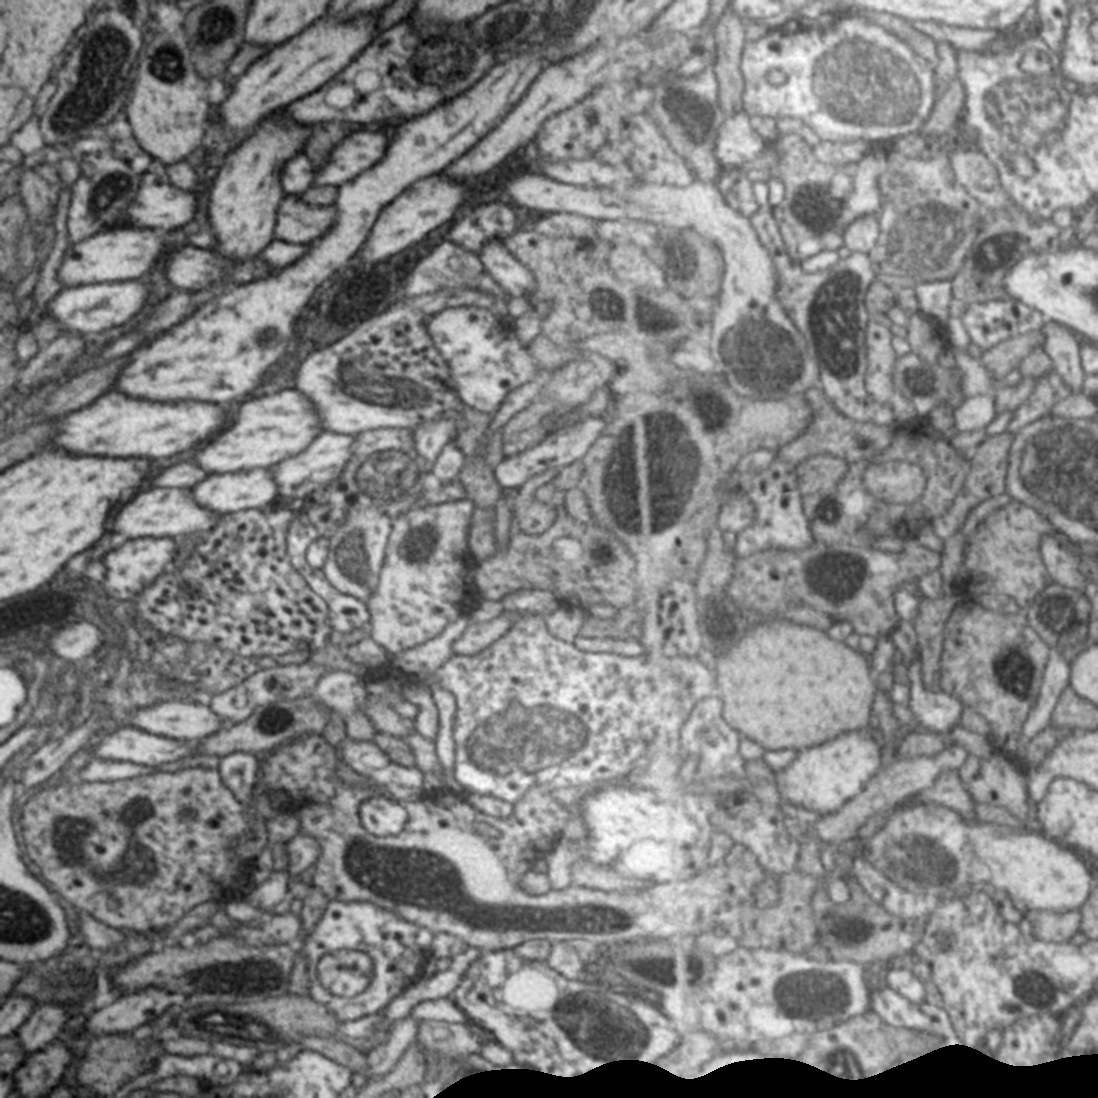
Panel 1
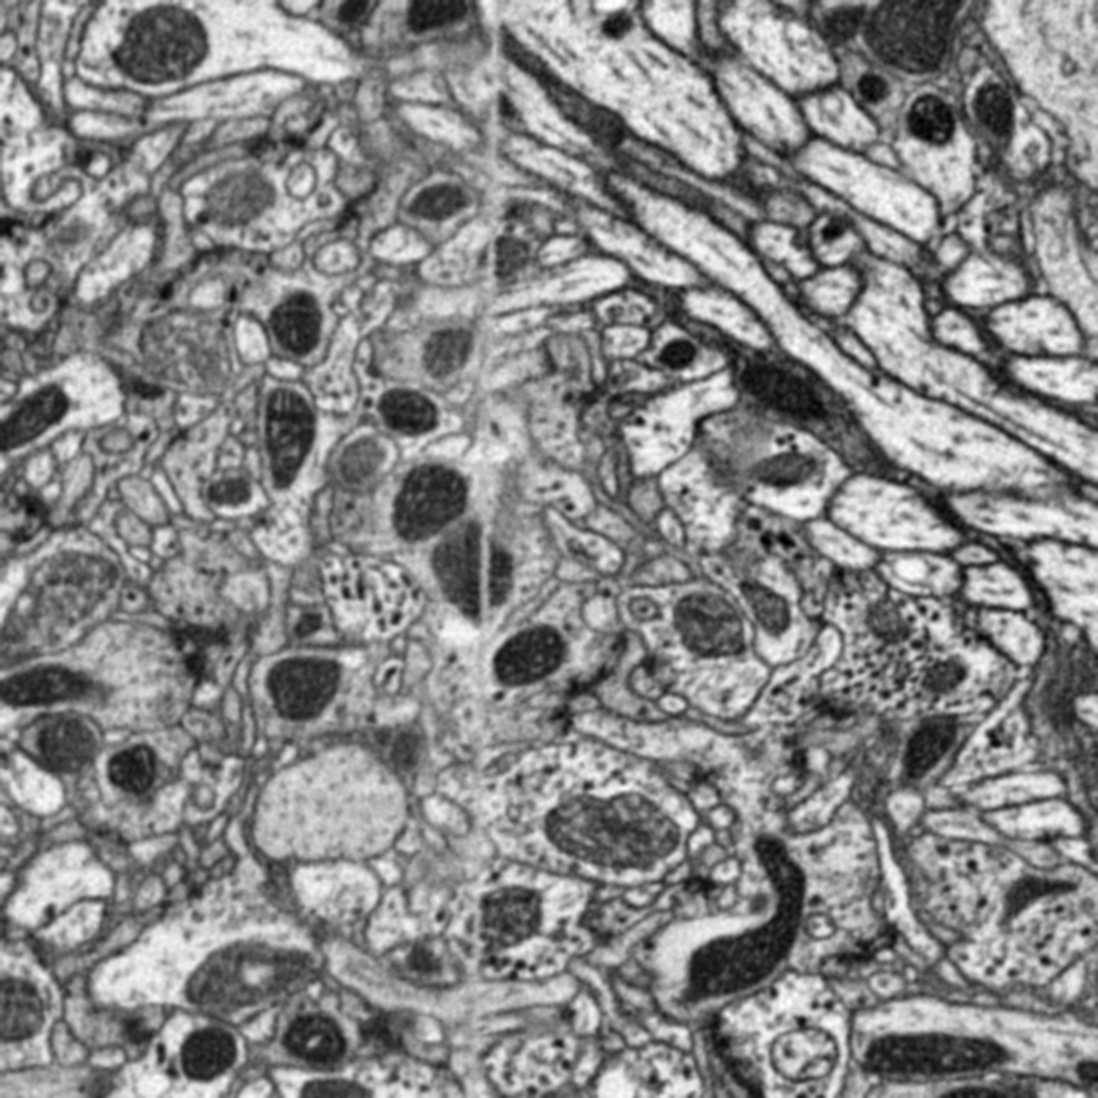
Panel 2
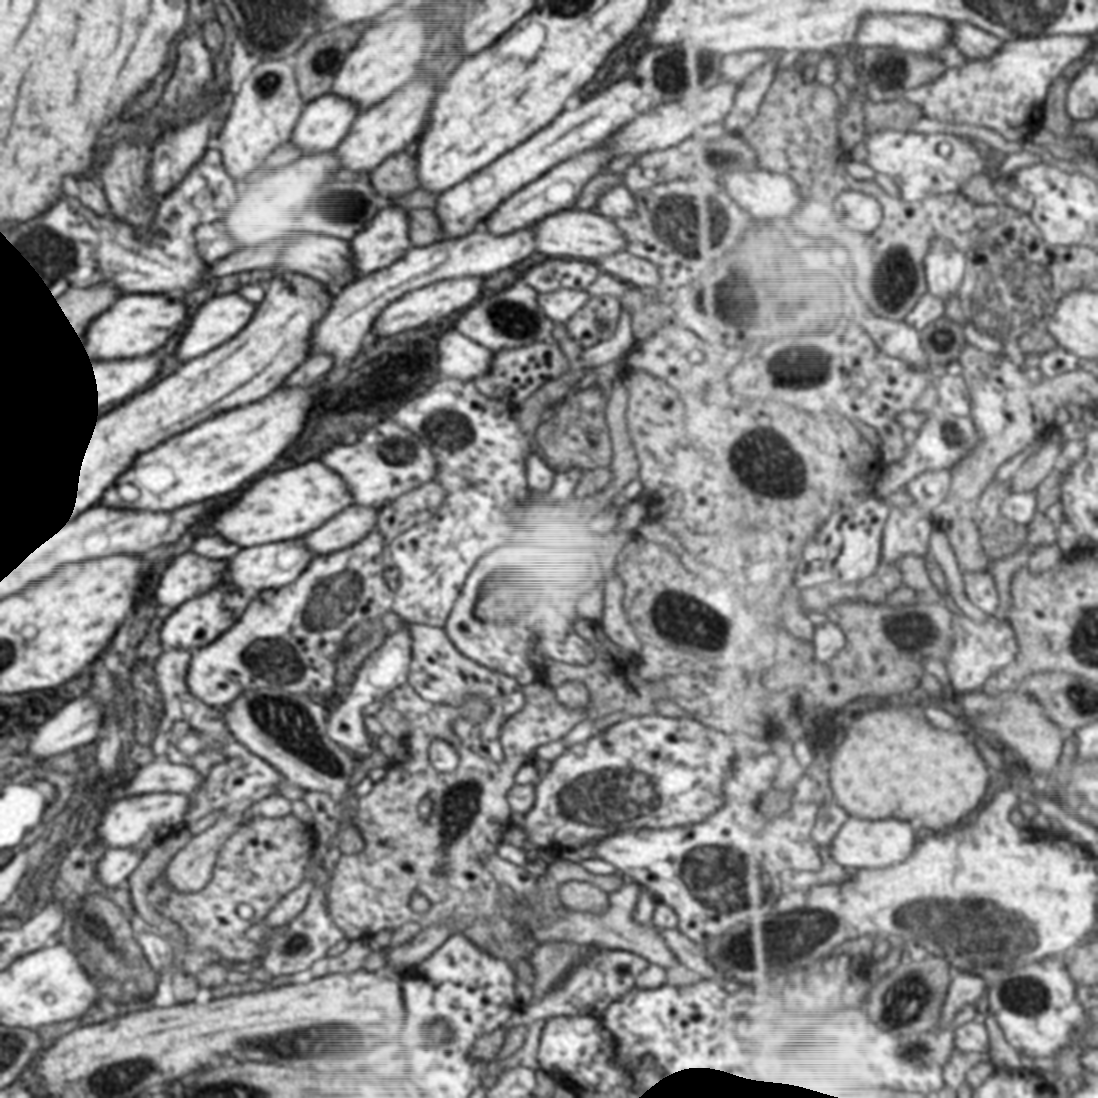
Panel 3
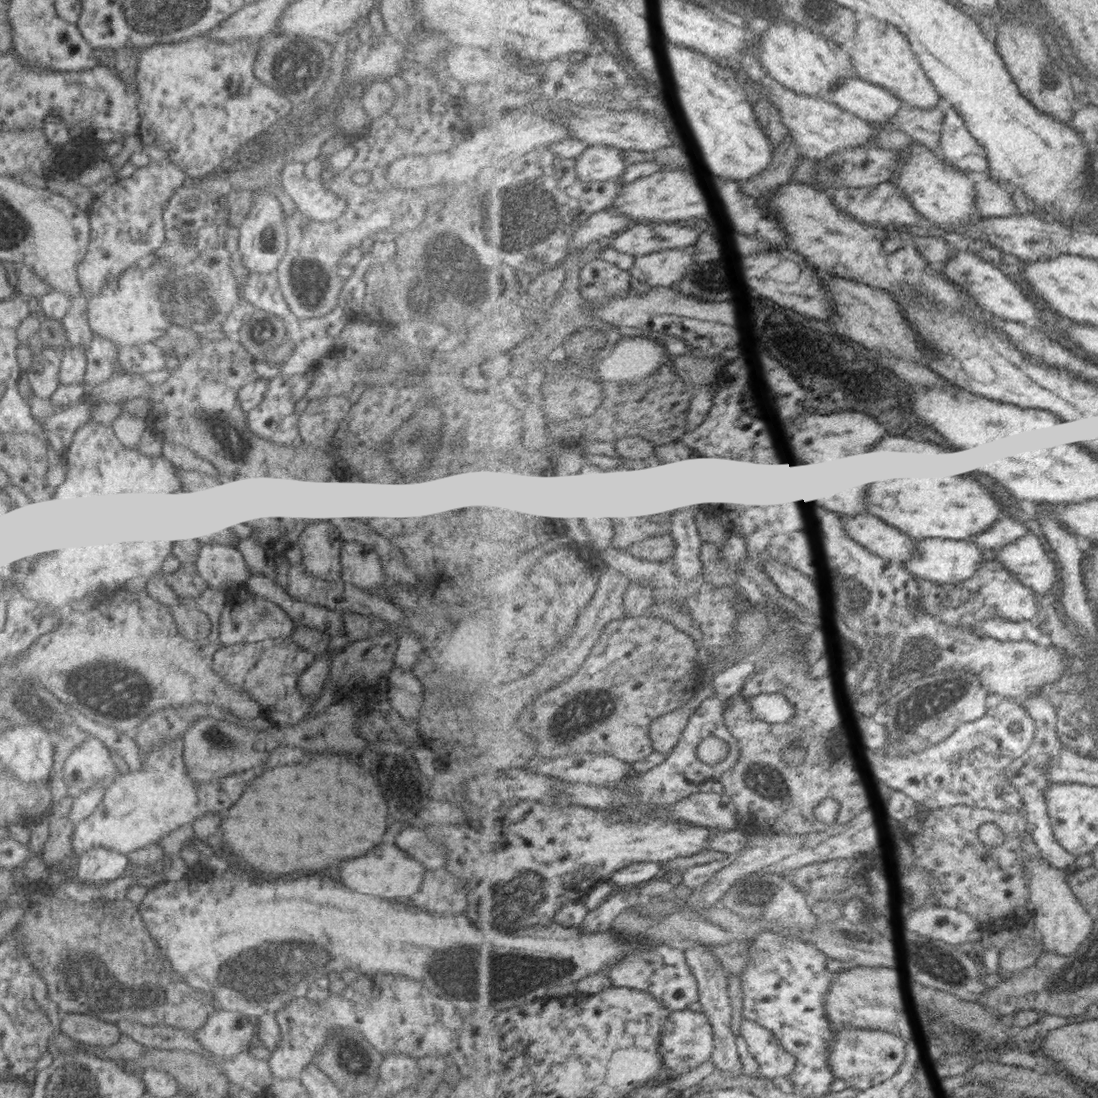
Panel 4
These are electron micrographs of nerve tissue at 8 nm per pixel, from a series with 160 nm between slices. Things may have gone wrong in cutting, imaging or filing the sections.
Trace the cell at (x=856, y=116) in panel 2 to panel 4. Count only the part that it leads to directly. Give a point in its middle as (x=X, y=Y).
(x=870, y=102)

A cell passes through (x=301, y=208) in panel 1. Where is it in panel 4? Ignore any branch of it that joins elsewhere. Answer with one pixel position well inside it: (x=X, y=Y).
(x=883, y=206)

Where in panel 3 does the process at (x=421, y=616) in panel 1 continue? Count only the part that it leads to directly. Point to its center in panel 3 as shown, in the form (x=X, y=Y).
(x=508, y=596)

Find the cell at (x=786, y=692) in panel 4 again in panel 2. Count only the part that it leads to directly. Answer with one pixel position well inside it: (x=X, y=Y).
(x=708, y=957)

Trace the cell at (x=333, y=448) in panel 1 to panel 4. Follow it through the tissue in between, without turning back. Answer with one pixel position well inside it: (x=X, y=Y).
(x=884, y=541)

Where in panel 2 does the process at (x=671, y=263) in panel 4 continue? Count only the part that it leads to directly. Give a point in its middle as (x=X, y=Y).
(x=618, y=341)

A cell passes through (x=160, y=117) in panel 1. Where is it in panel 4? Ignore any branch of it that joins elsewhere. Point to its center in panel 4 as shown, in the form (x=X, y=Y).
(x=882, y=55)

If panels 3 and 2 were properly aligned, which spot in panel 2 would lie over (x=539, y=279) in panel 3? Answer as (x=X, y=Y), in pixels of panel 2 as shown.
(x=658, y=307)

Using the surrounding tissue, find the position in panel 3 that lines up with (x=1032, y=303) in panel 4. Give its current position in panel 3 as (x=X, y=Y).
(x=150, y=348)

